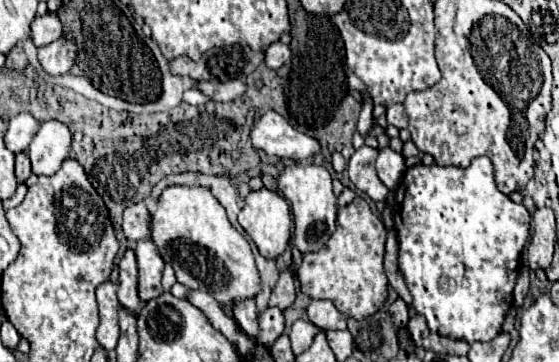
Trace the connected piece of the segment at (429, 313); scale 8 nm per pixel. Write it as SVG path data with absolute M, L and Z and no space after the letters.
M475 158L467 168L457 168L457 166L447 166L441 168L437 164L433 166L425 166L425 164L417 164L413 168L407 168L401 184L395 190L395 204L393 204L393 222L395 222L395 230L397 230L397 240L399 240L399 270L405 278L405 284L413 296L413 308L417 310L417 314L421 314L427 320L427 326L431 332L449 336L449 338L459 338L459 340L467 340L471 342L489 342L493 340L499 332L501 332L501 324L503 318L513 302L513 288L515 288L515 280L519 276L519 258L521 252L525 248L525 242L529 238L529 222L531 216L527 212L527 208L523 204L515 204L509 196L505 196L503 192L497 190L495 180L493 180L493 166L489 158Z

